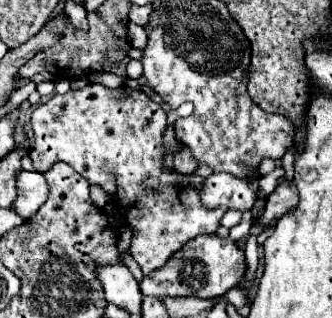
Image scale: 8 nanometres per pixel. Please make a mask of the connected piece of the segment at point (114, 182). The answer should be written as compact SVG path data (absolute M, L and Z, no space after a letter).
M89 83L83 89L71 89L39 105L31 115L31 125L35 143L29 157L35 171L43 173L53 163L65 161L89 183L101 185L125 208L127 205L125 217L135 231L129 251L145 275L163 267L187 241L203 233L215 233L219 227L225 209L209 211L201 205L201 177L181 175L181 181L169 181L171 175L161 171L165 155L161 135L167 125L167 115L143 91L125 85L107 89Z

